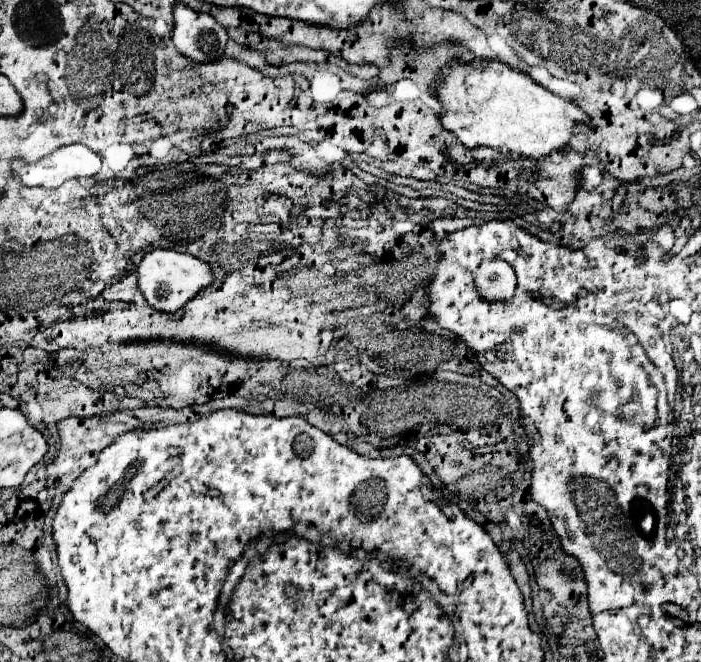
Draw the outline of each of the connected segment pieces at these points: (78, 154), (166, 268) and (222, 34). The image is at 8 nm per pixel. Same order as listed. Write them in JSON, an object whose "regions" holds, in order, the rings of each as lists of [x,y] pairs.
{"regions":[[[[71,144],[71,146],[63,146],[59,150],[55,150],[53,154],[37,160],[37,162],[23,162],[23,160],[13,160],[13,174],[23,180],[23,184],[27,186],[43,186],[43,188],[57,188],[61,186],[65,180],[71,178],[83,178],[83,176],[95,176],[101,170],[101,158],[89,150],[83,144]]],[[[151,250],[137,266],[137,286],[145,296],[147,304],[159,312],[173,314],[181,310],[189,298],[193,298],[201,288],[211,284],[211,268],[209,264],[193,258],[191,254],[181,254],[175,250]]],[[[183,4],[175,6],[175,48],[193,62],[217,62],[225,58],[227,30],[213,16],[199,14]]]]}

